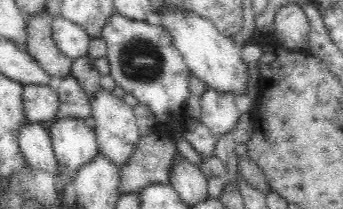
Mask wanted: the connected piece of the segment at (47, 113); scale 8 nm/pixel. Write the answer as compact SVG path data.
M24 85L22 101L28 121L48 125L56 120L60 102L57 92L50 86Z

